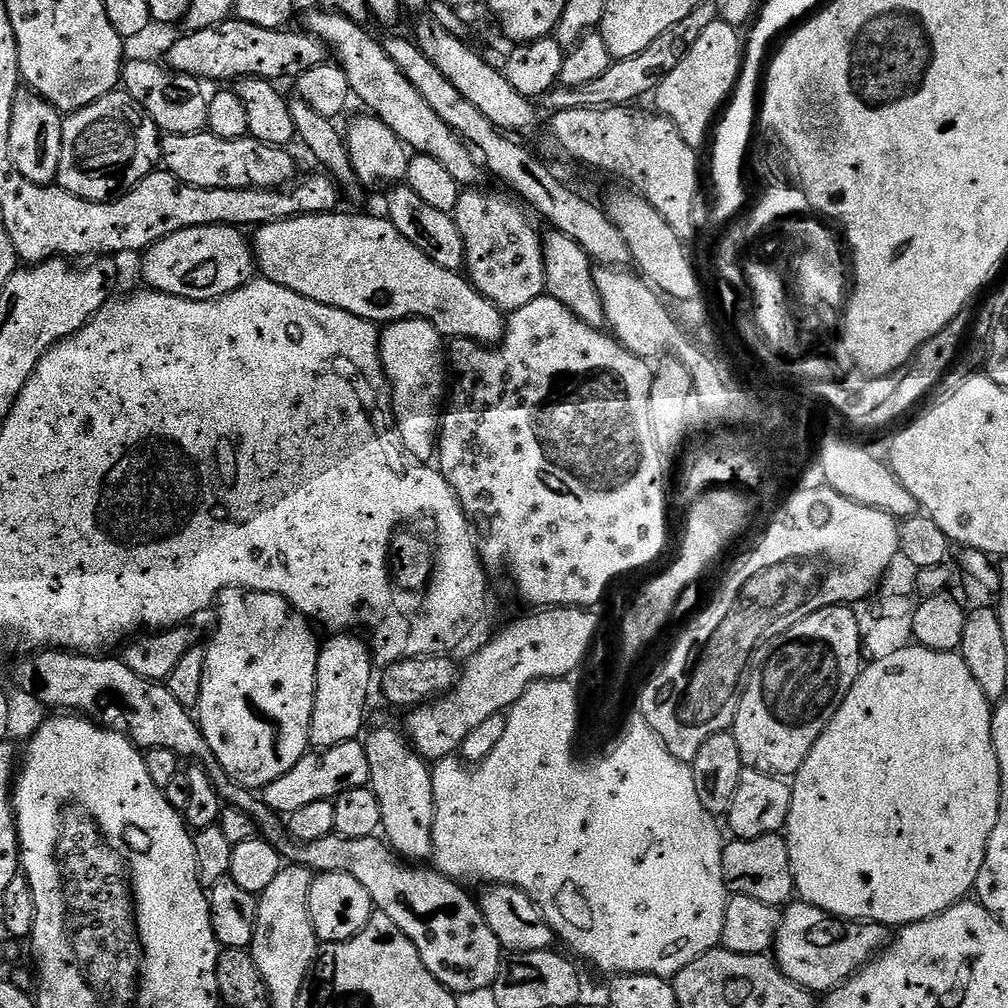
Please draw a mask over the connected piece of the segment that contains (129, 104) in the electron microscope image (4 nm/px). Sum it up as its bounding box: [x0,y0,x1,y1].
[56,90,161,204]

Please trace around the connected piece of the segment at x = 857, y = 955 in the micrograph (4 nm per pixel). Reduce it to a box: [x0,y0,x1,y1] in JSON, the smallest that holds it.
[774,902,890,994]

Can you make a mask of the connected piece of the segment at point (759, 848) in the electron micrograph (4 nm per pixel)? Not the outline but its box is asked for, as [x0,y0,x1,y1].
[722,834,796,905]

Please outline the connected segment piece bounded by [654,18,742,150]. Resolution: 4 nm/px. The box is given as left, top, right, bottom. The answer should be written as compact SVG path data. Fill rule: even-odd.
M717 18L710 22L710 26L702 30L702 38L690 46L682 62L664 76L654 93L655 111L674 122L678 134L682 134L687 144L697 150L703 149L704 139L706 144L718 113L725 107L740 79L742 36L740 38L739 34L736 26L728 25L724 20Z

